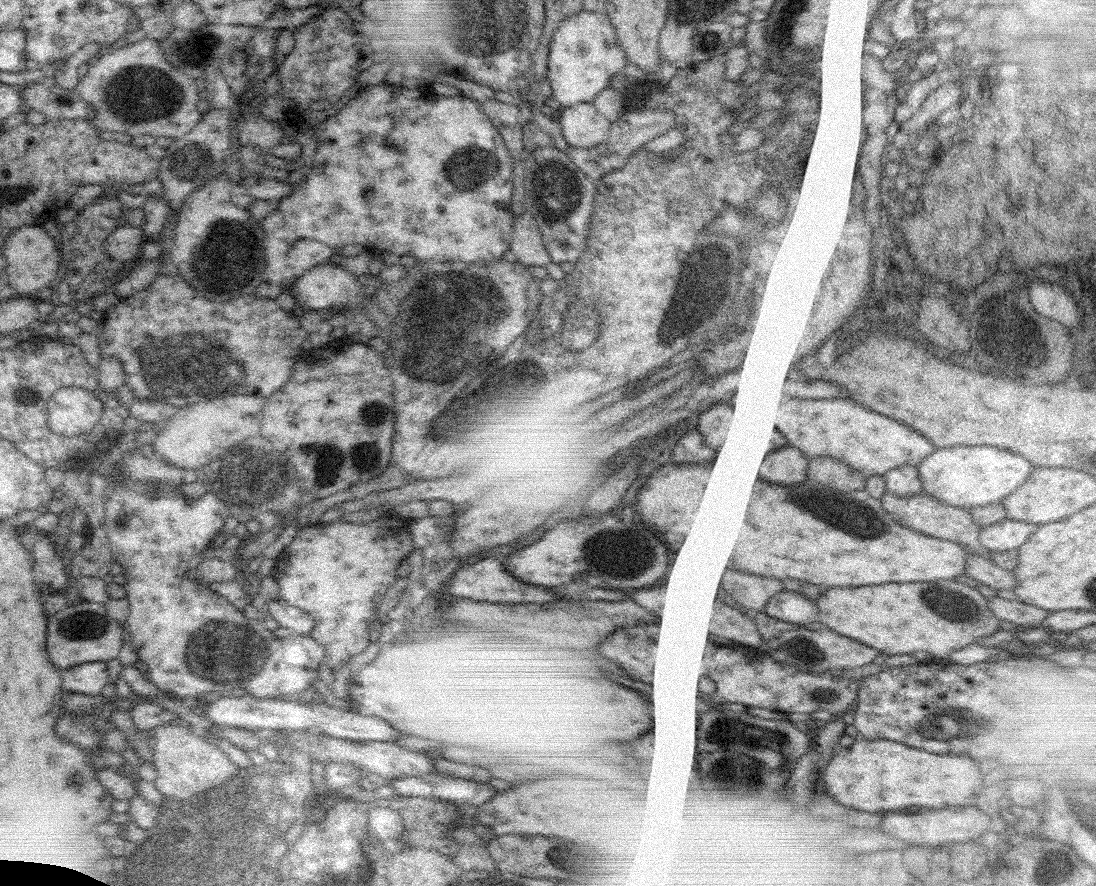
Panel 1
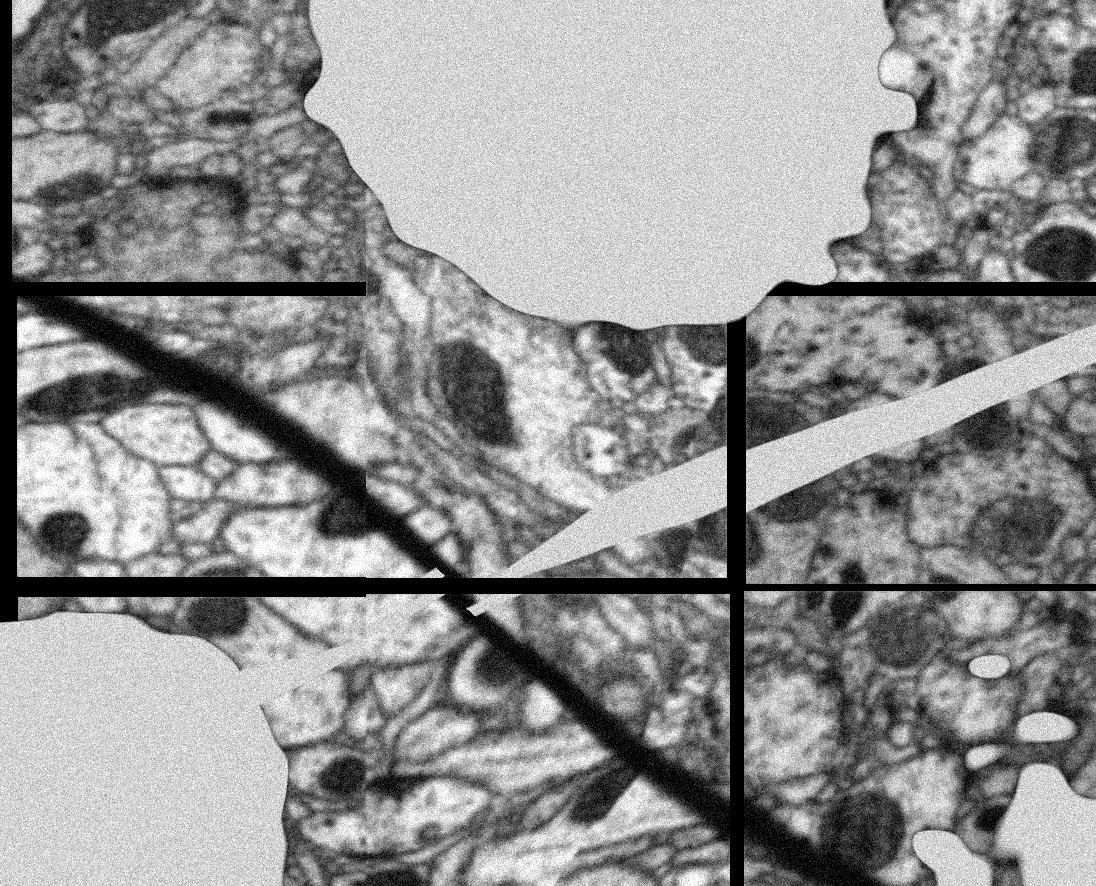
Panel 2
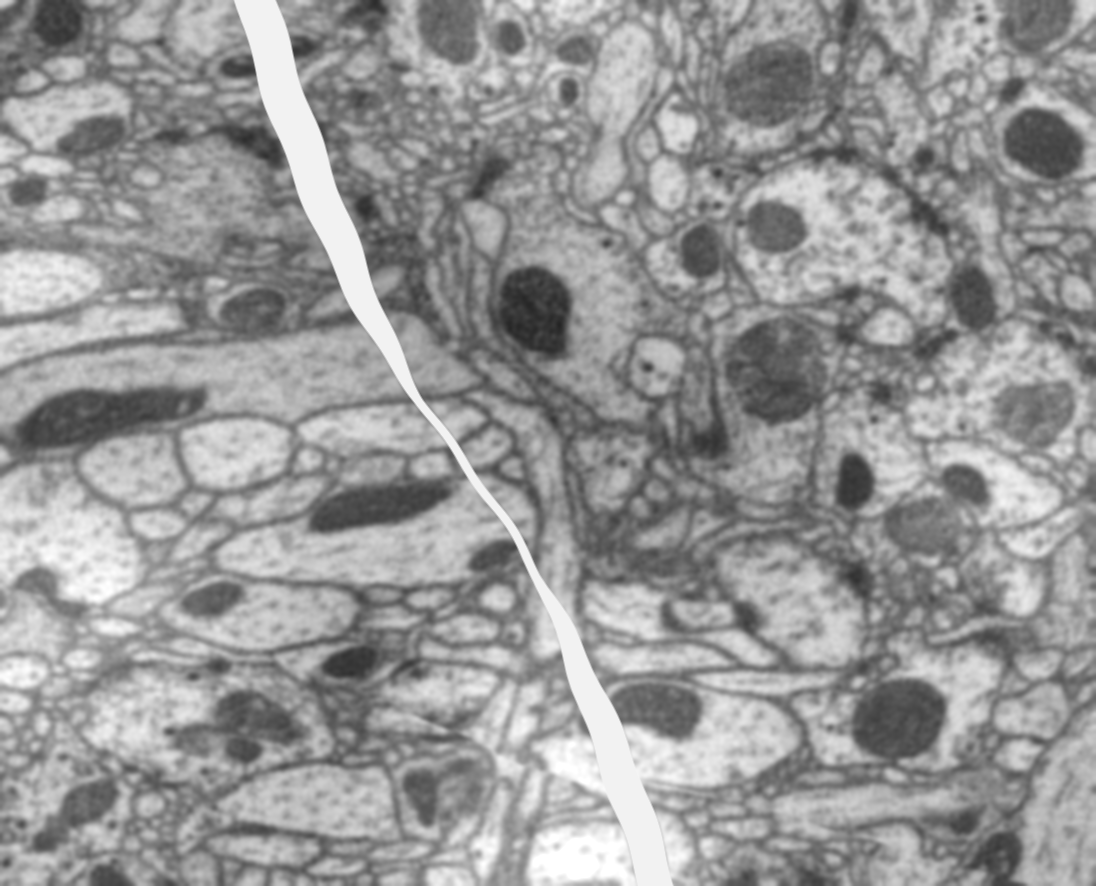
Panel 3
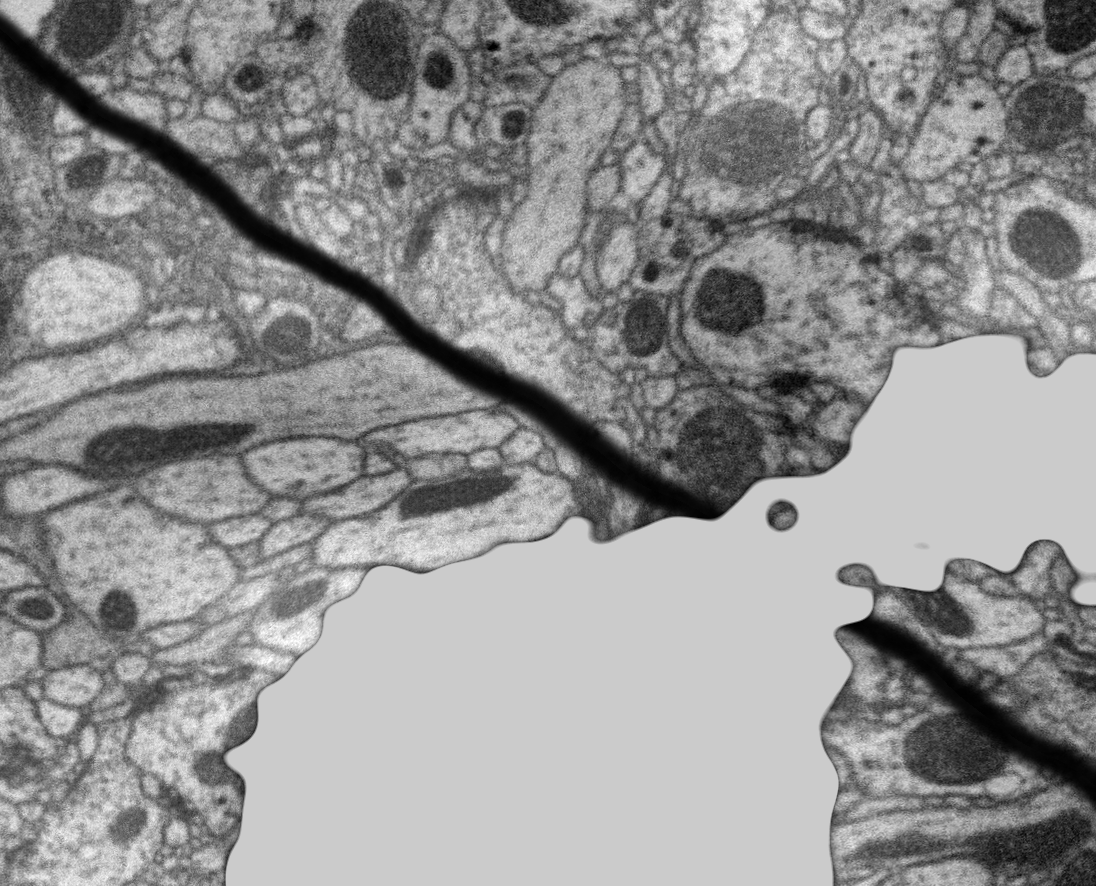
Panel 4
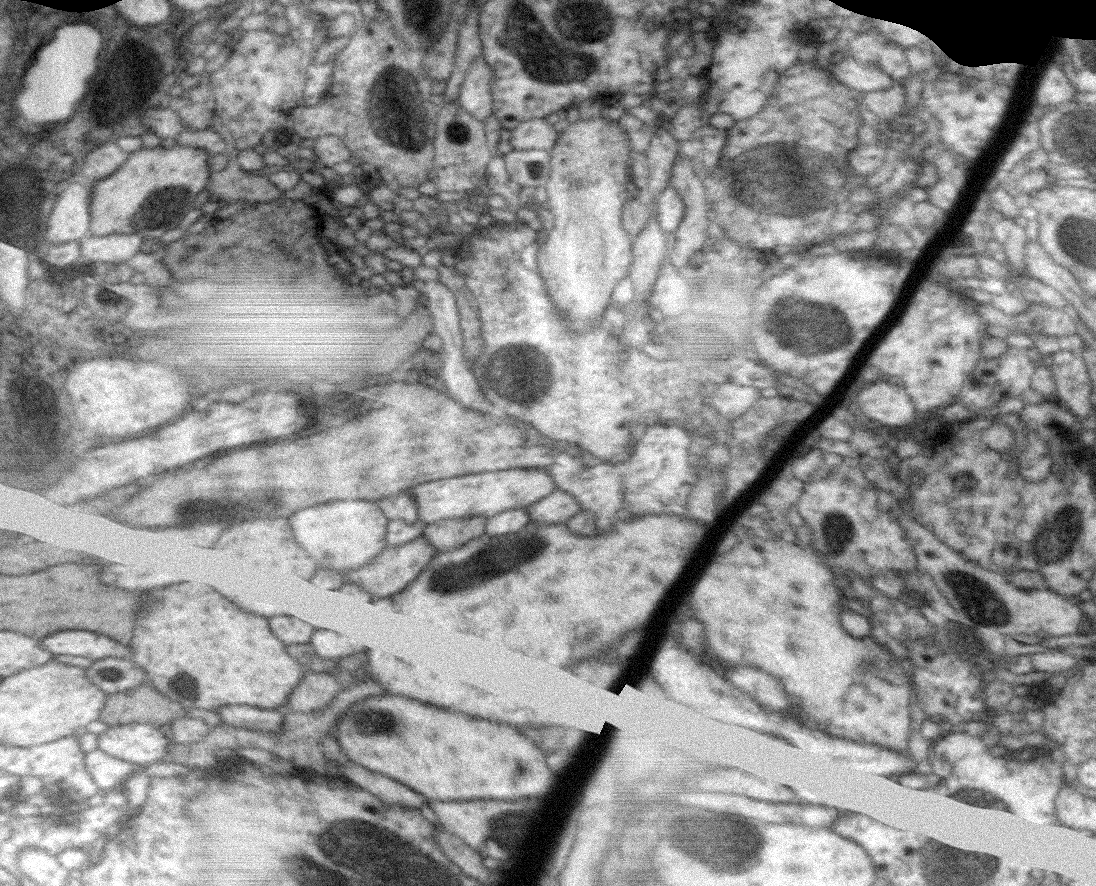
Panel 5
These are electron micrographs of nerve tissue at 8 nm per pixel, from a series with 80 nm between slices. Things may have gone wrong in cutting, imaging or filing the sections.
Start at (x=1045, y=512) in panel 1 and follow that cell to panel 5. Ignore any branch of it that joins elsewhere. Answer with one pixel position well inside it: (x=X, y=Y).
(x=267, y=551)

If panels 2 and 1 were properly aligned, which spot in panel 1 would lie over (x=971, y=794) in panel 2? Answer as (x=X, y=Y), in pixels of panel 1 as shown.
(x=121, y=607)

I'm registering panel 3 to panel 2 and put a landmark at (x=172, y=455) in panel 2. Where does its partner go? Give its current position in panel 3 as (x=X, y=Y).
(x=137, y=497)

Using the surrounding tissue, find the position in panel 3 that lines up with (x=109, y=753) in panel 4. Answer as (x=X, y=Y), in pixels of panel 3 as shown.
(x=72, y=732)

